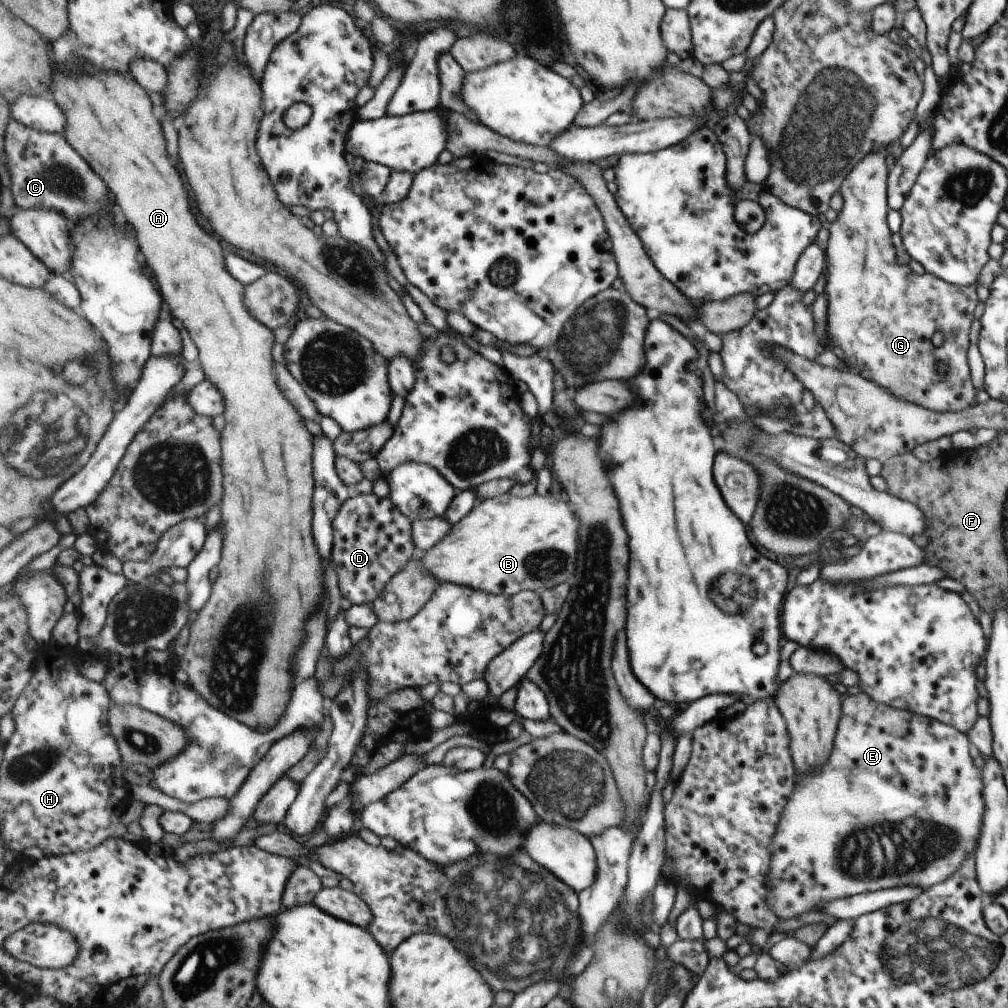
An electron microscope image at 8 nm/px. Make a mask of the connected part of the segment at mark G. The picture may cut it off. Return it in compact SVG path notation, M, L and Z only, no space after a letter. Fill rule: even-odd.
M883 151L869 153L864 156L851 170L847 177L844 178L843 184L840 186L842 196L842 208L836 214L835 220L830 224L825 224L828 229L828 239L825 244L825 285L824 293L826 300L825 322L826 338L829 342L828 347L834 350L837 358L839 358L848 368L855 373L861 374L863 378L873 381L877 386L884 388L888 393L894 397L907 401L920 407L935 411L936 413L956 413L967 409L973 398L975 398L975 390L971 386L971 378L969 378L969 368L967 368L967 360L965 360L965 352L969 346L967 340L967 330L973 318L973 308L977 306L977 298L975 298L975 286L957 286L945 282L944 279L937 278L934 274L923 273L921 276L911 272L909 265L901 265L895 262L895 249L891 244L891 232L889 232L888 224L885 224L885 212L887 212L887 204L885 204L885 180L888 180L887 166L885 166L885 159ZM939 332L942 334L942 341L939 346L933 346L931 336ZM937 363L943 363L946 366L945 372L938 373L936 369Z

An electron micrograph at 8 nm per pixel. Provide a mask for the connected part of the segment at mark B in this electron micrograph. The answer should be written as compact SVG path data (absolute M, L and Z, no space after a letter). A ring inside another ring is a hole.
M551 492L528 497L503 493L478 502L463 520L451 527L443 540L418 557L423 558L424 566L440 584L455 583L510 597L524 590L542 592L574 580L579 528L577 514Z

